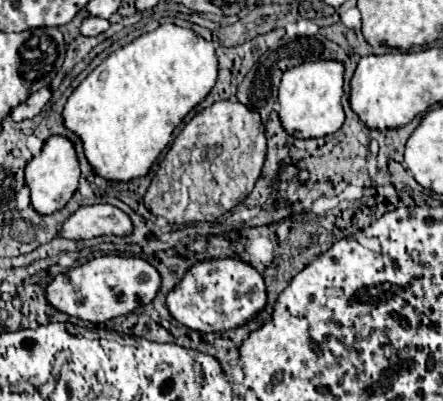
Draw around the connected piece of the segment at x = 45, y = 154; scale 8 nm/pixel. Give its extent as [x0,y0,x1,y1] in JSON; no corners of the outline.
[26,136,80,214]

